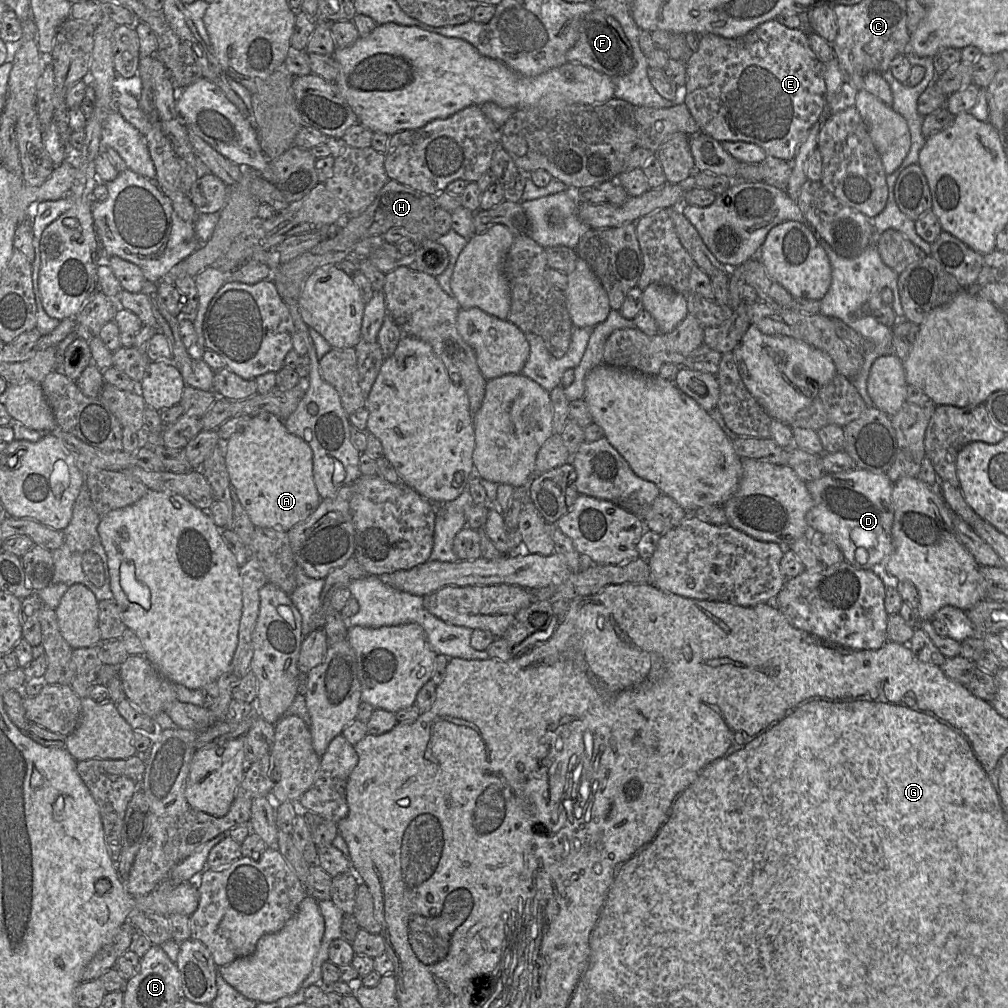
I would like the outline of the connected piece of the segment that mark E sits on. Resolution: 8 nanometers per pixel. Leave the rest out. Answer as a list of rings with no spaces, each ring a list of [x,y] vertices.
[[[772,19],[736,38],[712,33],[700,35],[697,49],[686,63],[684,103],[700,132],[719,141],[756,144],[768,157],[792,161],[809,130],[818,120],[824,123],[826,83],[823,63],[812,51],[806,32],[788,28]]]

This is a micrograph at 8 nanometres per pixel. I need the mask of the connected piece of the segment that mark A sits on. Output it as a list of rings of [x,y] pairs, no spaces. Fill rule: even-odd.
[[[269,412],[252,417],[248,426],[226,441],[225,464],[231,486],[255,527],[288,531],[306,520],[322,498],[313,473],[313,451]]]

